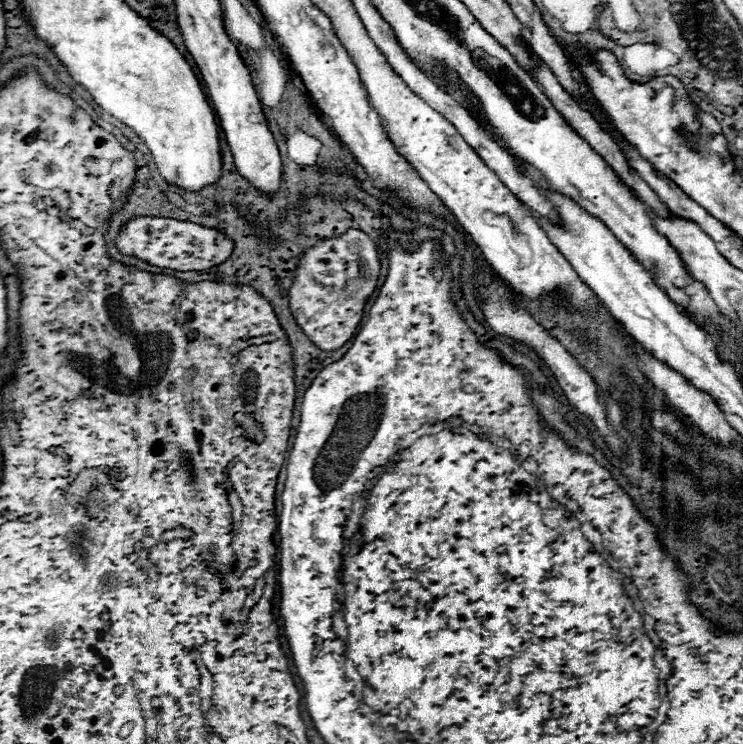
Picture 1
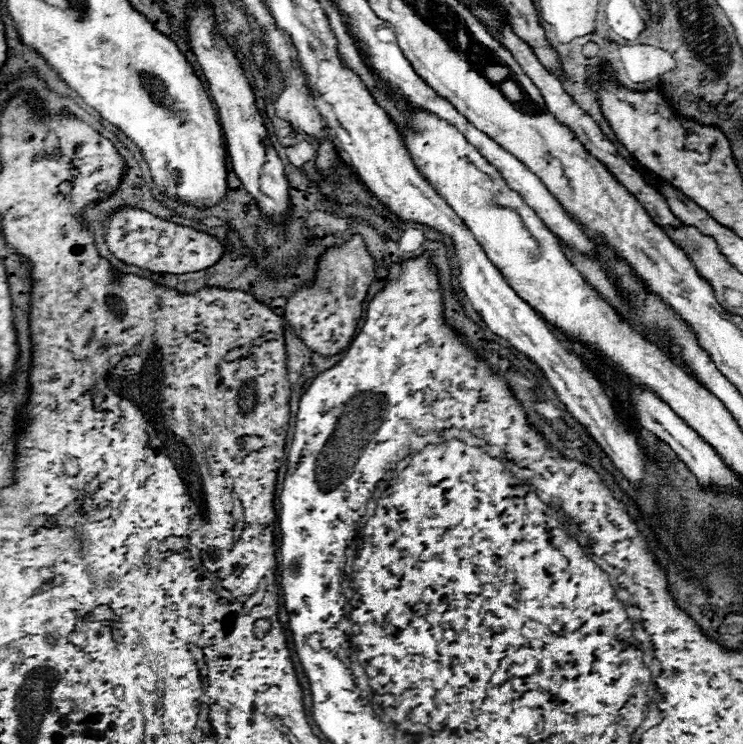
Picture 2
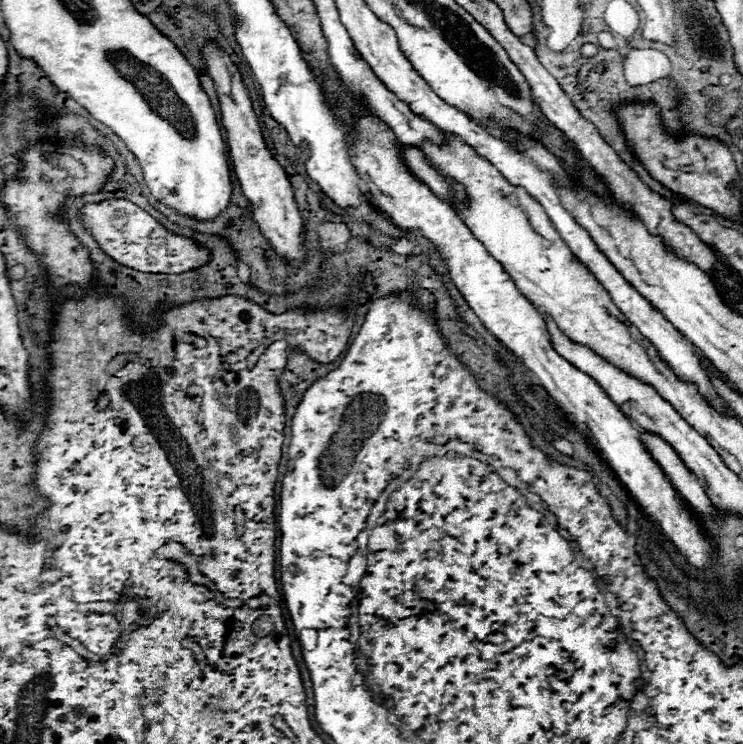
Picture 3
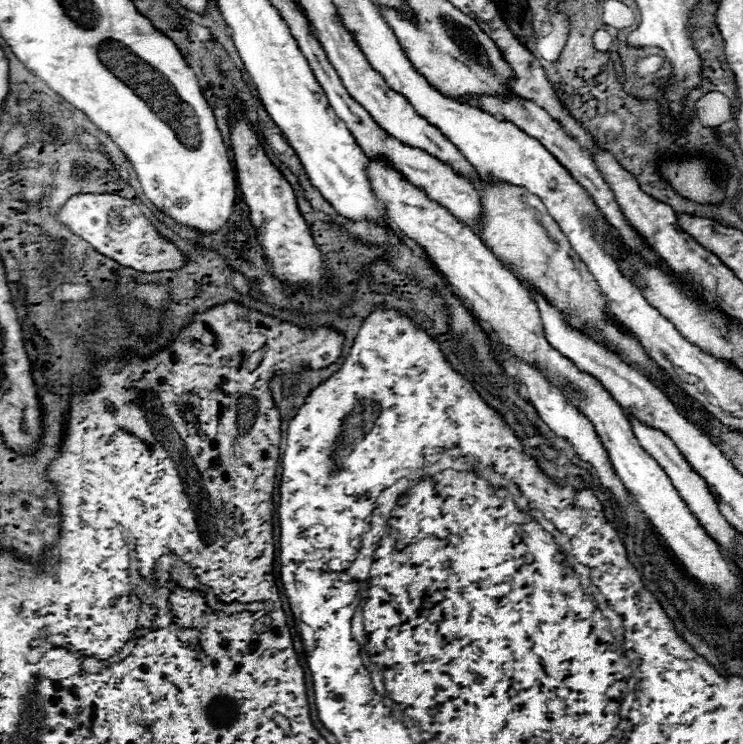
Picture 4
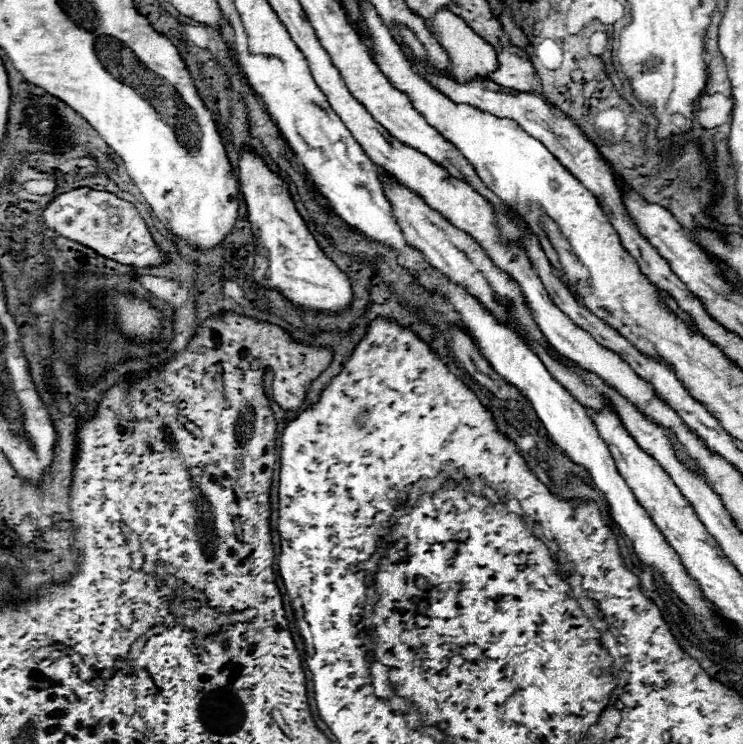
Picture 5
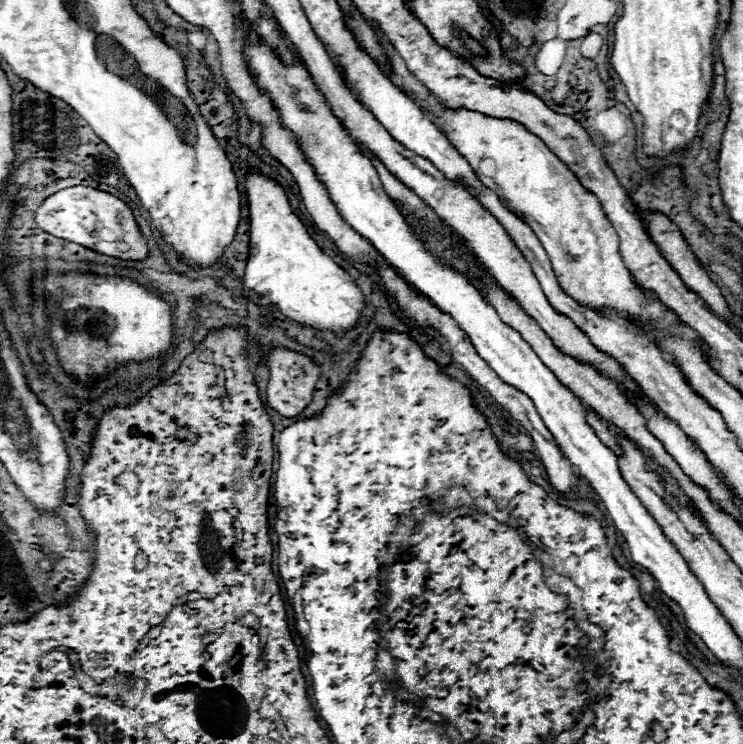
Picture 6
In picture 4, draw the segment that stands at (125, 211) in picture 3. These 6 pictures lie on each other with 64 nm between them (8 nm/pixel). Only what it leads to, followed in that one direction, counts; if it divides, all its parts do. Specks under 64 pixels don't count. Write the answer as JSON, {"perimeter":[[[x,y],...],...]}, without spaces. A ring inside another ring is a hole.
{"perimeter":[[[74,194],[58,210],[56,218],[70,228],[72,234],[86,240],[96,252],[116,260],[122,266],[130,266],[140,272],[174,270],[186,264],[186,258],[168,240],[160,238],[154,226],[144,218],[138,206],[116,194]]]}

